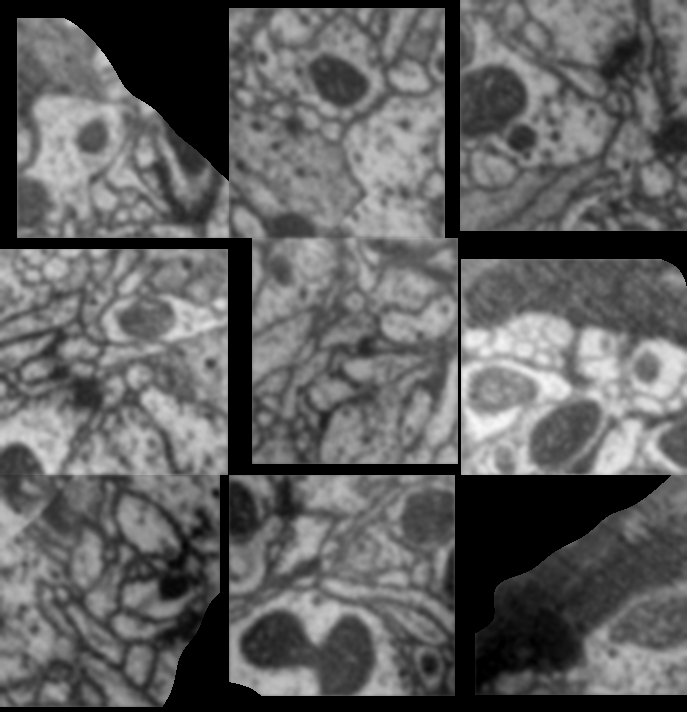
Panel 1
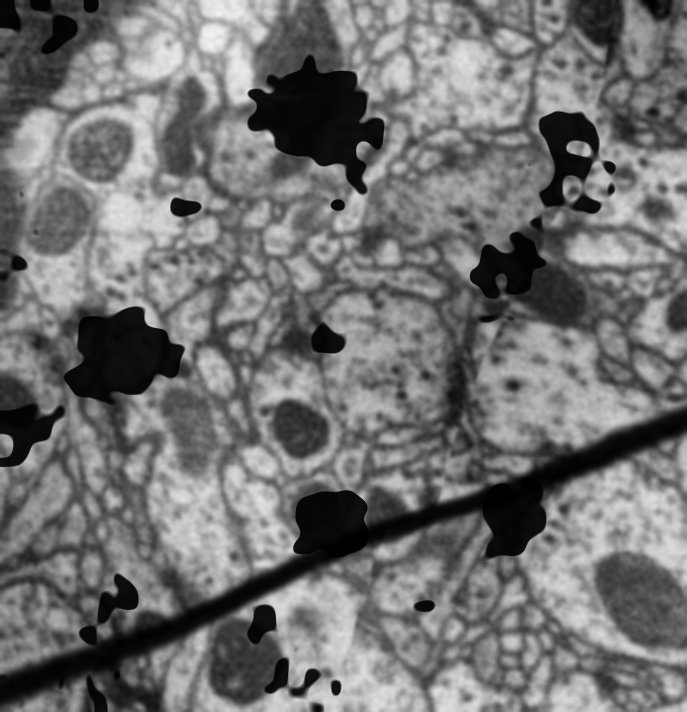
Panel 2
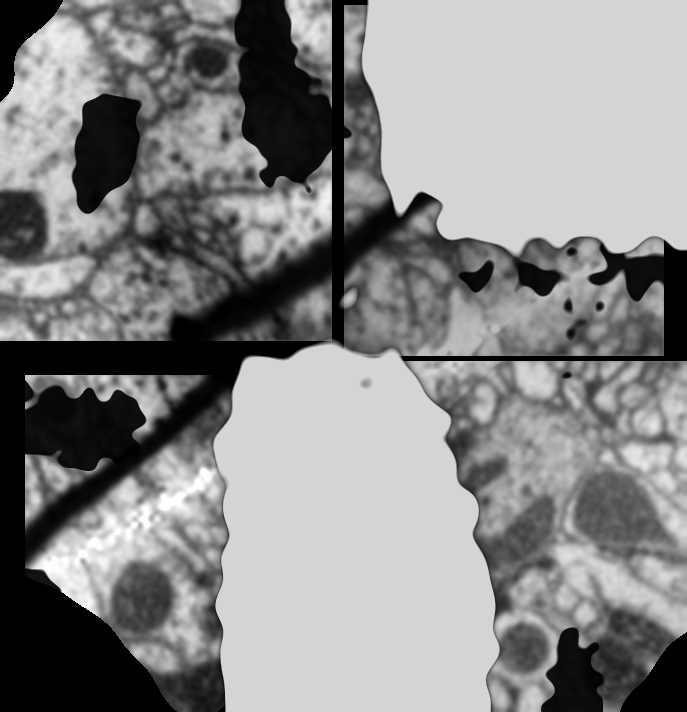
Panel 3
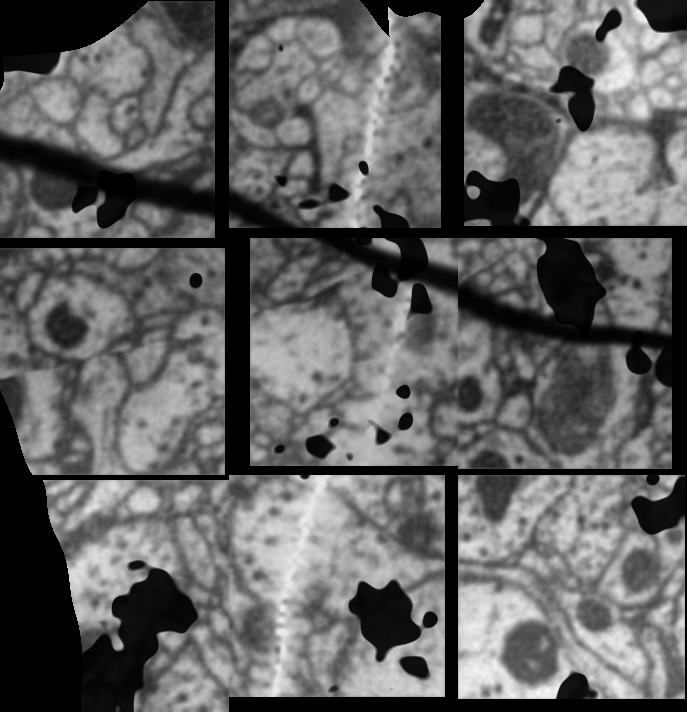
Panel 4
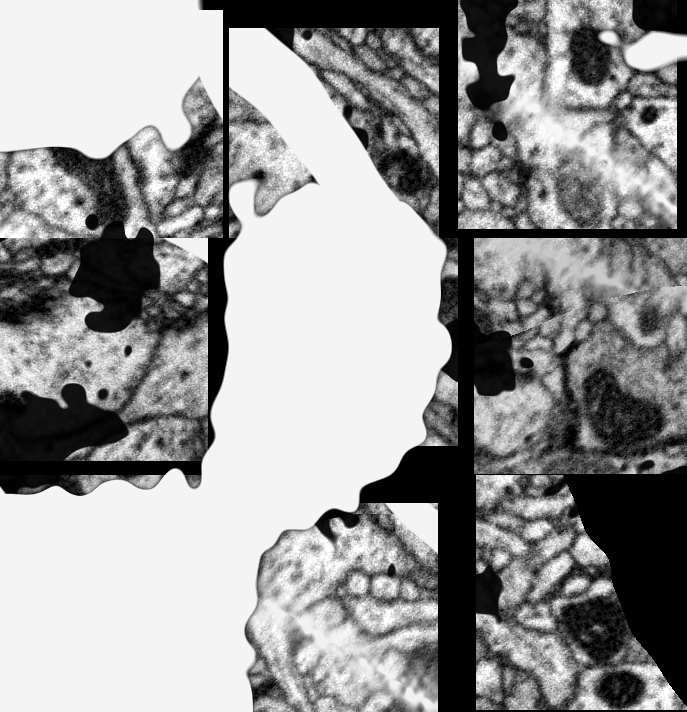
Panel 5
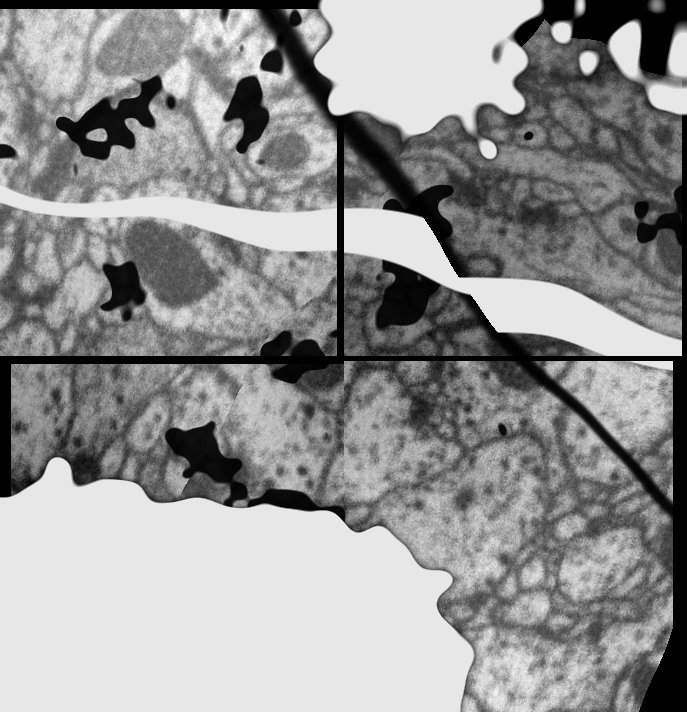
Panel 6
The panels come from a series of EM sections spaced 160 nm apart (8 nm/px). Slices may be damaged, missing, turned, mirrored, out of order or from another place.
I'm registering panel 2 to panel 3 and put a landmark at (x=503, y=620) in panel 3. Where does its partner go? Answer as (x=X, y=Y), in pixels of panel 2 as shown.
(x=152, y=84)

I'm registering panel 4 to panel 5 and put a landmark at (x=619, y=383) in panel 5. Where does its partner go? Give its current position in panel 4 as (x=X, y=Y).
(x=508, y=168)

